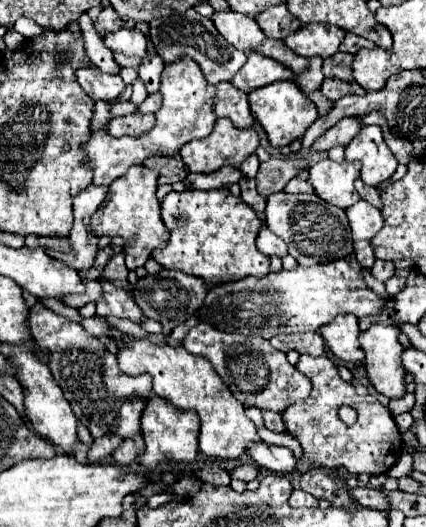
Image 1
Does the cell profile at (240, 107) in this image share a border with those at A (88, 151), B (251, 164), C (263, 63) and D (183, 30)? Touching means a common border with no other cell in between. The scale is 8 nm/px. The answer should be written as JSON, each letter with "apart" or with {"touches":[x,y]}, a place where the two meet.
{"A":{"touches":[213,101]},"B":"apart","C":{"touches":[238,88]},"D":{"touches":[221,81]}}

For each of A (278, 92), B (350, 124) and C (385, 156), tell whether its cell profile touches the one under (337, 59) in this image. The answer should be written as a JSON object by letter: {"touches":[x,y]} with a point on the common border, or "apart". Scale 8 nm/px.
{"A":"apart","B":"apart","C":"apart"}

